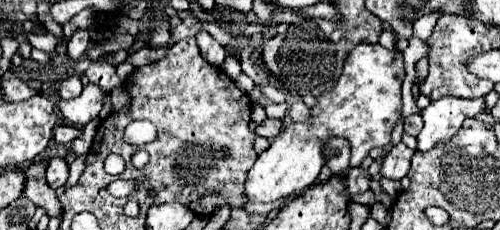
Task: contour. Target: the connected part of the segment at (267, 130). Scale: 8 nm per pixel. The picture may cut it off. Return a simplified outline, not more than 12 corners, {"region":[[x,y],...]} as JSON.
{"region":[[265,120],[255,128],[257,136],[273,140],[281,128],[281,120]]}

